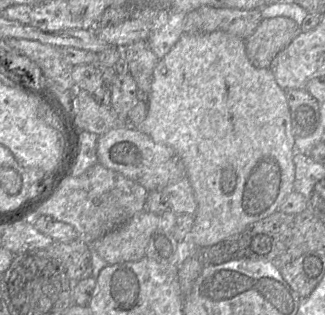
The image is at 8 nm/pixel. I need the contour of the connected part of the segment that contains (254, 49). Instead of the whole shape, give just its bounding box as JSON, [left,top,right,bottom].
[244,16,301,68]

